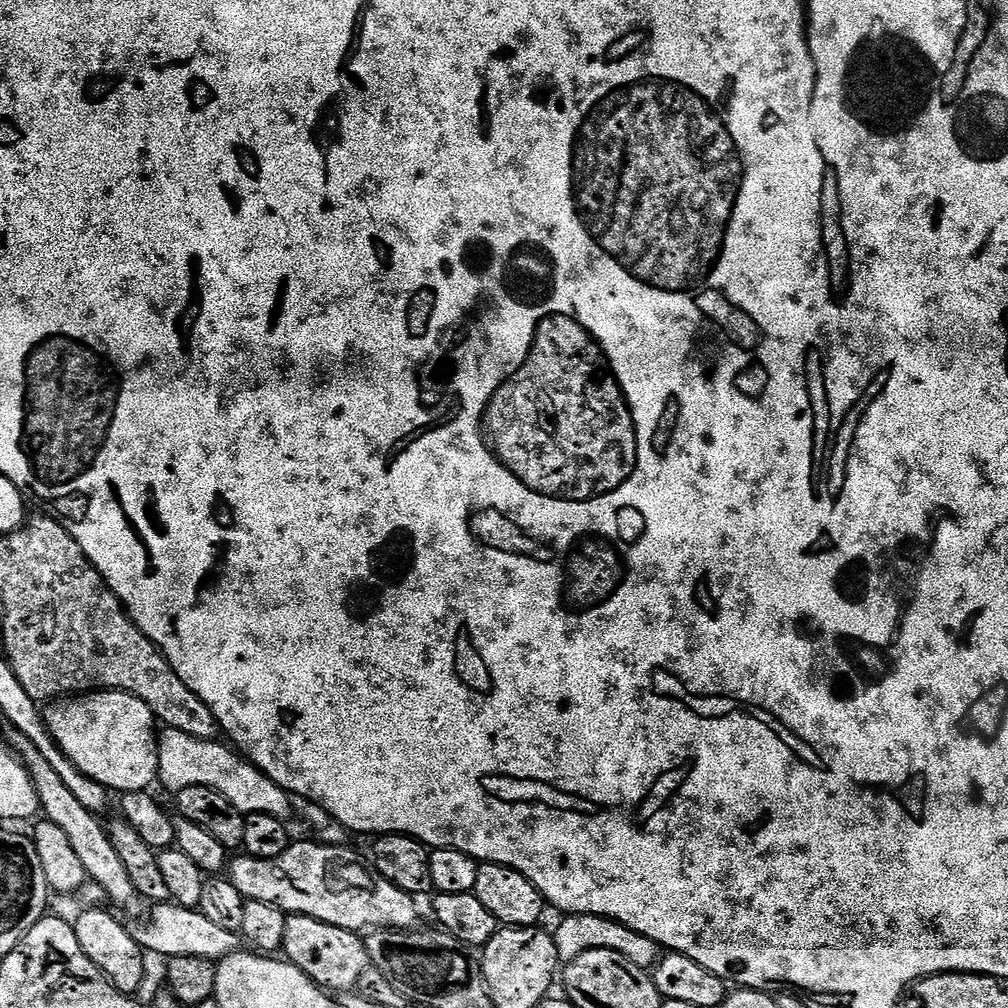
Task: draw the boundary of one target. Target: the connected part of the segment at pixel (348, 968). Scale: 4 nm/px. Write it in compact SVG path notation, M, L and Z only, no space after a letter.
M299 914L288 917L282 952L289 964L305 972L317 986L332 994L351 993L358 986L358 978L362 978L362 973L370 967L361 933Z

